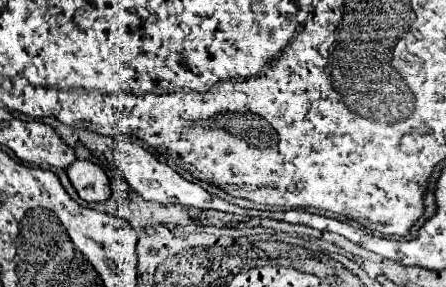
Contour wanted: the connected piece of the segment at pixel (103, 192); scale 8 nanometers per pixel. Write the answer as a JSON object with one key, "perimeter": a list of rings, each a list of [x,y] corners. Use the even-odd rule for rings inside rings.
{"perimeter":[[[76,159],[68,169],[68,179],[74,185],[74,189],[78,191],[80,199],[88,201],[88,203],[98,203],[98,201],[106,201],[112,193],[110,189],[110,179],[106,177],[106,173],[94,165],[92,161],[84,161],[84,159]]]}

